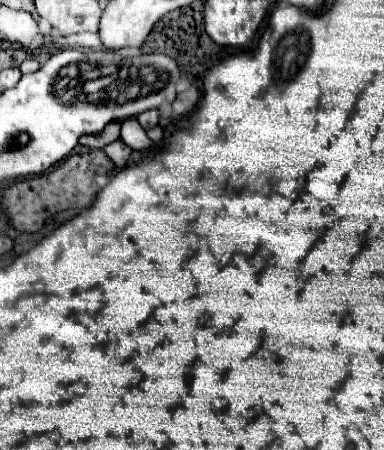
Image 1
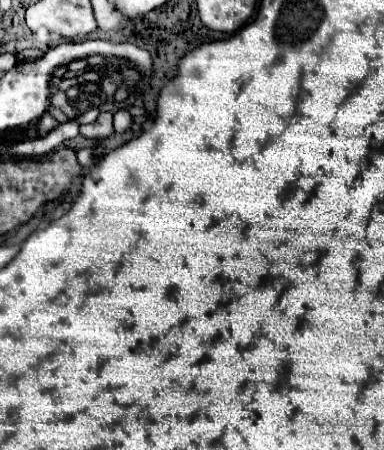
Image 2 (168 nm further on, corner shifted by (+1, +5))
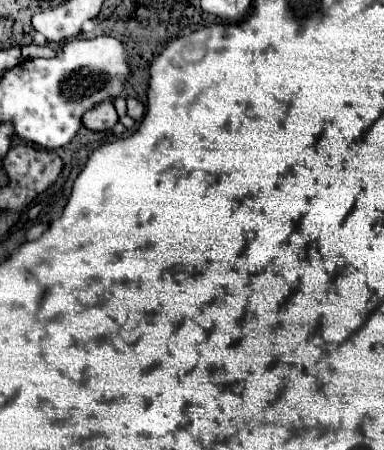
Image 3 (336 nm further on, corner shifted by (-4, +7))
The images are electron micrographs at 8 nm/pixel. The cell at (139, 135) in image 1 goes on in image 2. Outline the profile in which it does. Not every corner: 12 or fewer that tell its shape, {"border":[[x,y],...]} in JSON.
{"border":[[120,109],[114,113],[114,131],[124,133],[132,115]]}

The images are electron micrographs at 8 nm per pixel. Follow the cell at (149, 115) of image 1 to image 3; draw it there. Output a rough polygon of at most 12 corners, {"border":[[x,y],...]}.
{"border":[[127,97],[127,113],[141,119],[145,105],[136,98]]}

